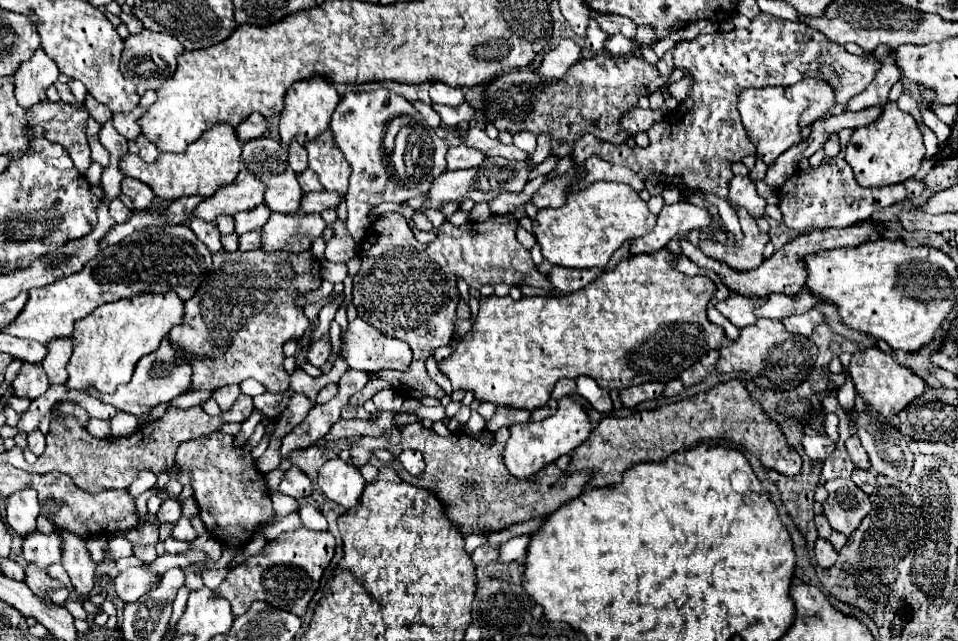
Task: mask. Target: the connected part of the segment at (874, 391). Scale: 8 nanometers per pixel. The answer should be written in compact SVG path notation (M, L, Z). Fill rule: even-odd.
M878 346L864 348L856 354L852 354L852 362L848 366L848 372L856 384L858 394L876 410L880 416L894 416L898 414L904 406L908 406L916 396L920 396L926 390L926 380L914 374L910 368L900 366L894 362L890 352L880 350Z

